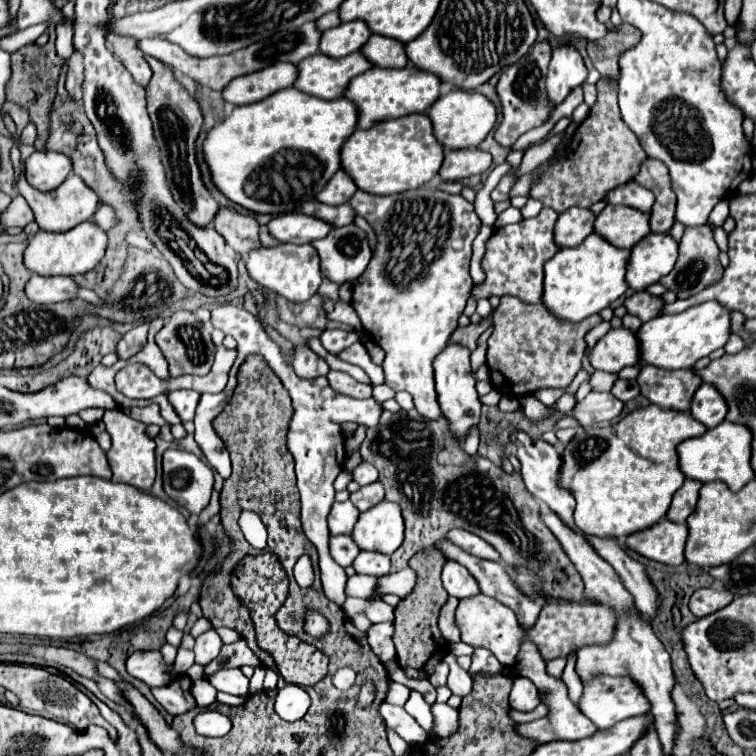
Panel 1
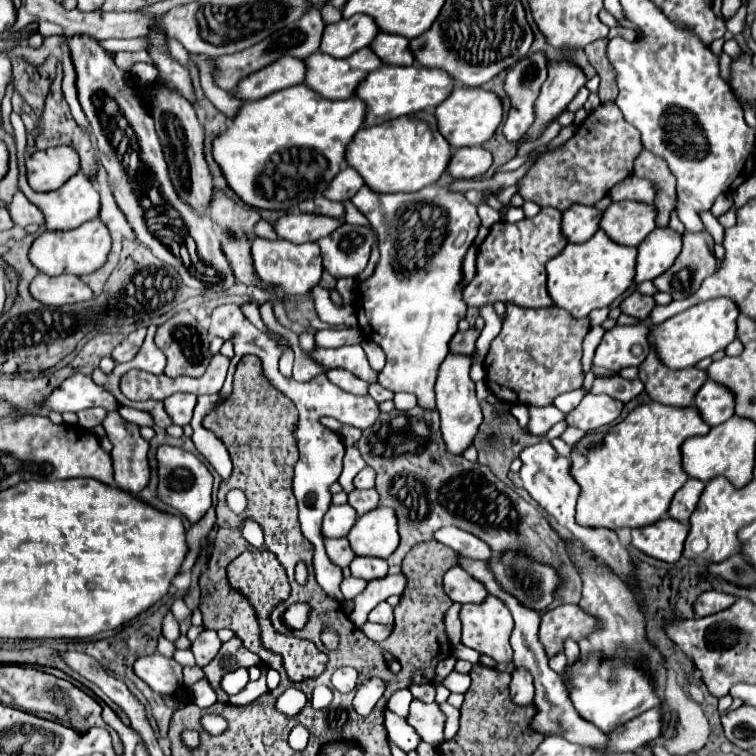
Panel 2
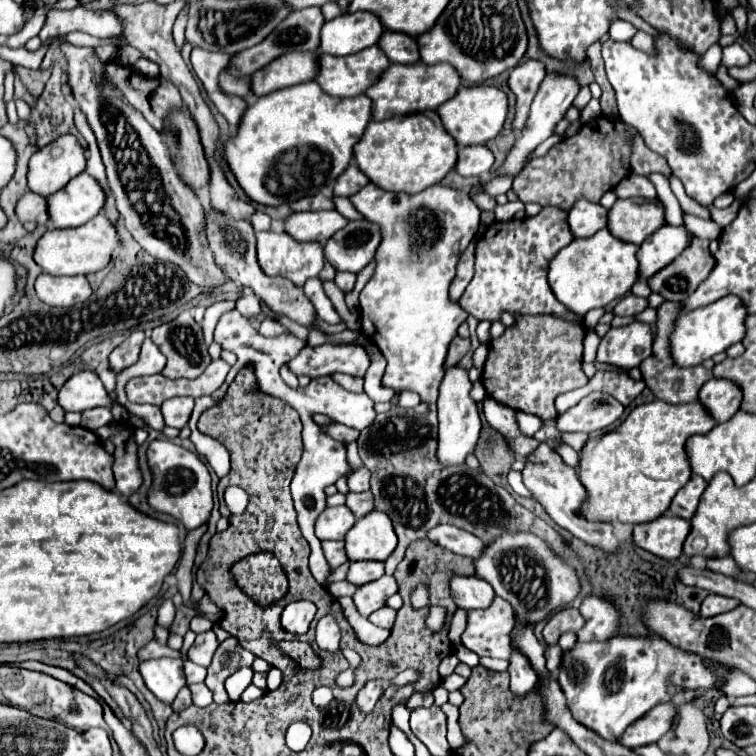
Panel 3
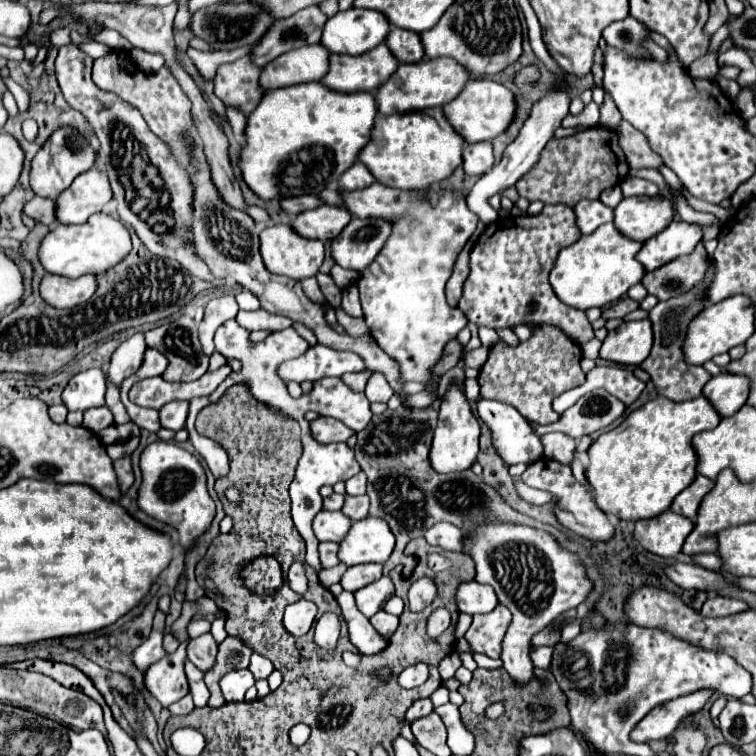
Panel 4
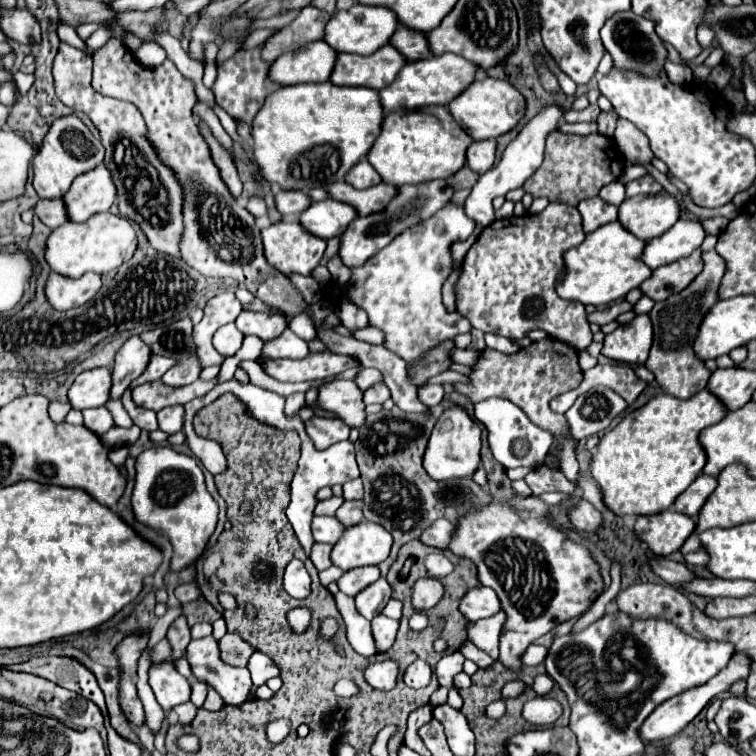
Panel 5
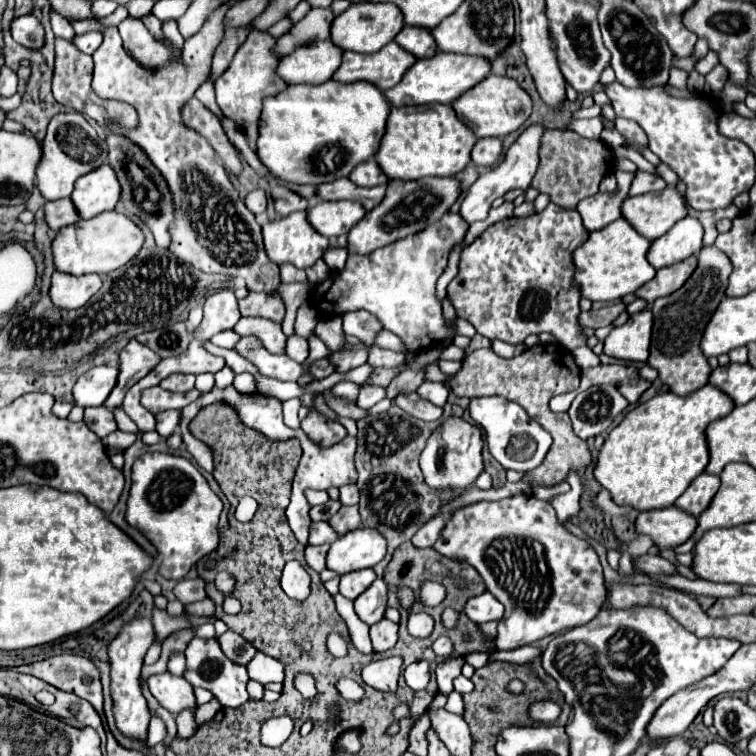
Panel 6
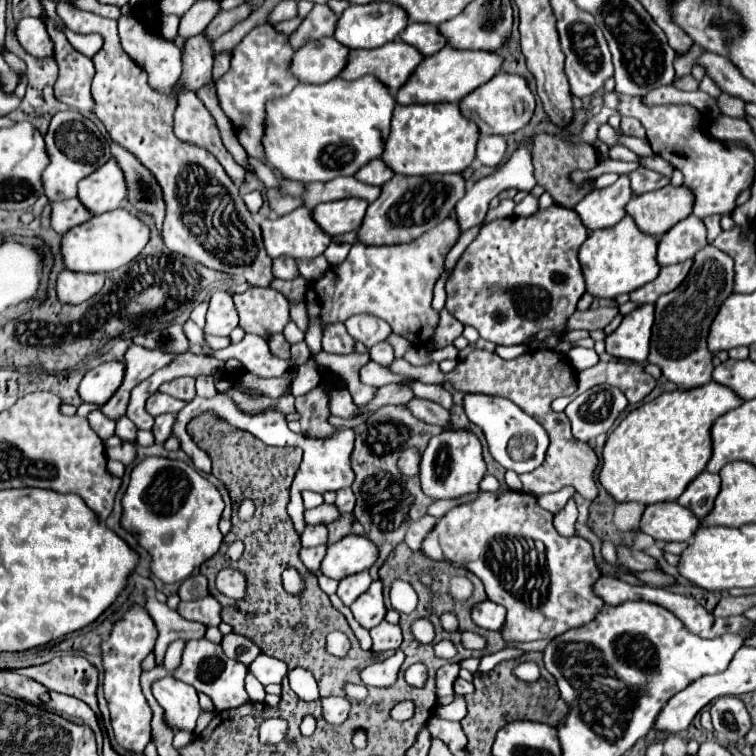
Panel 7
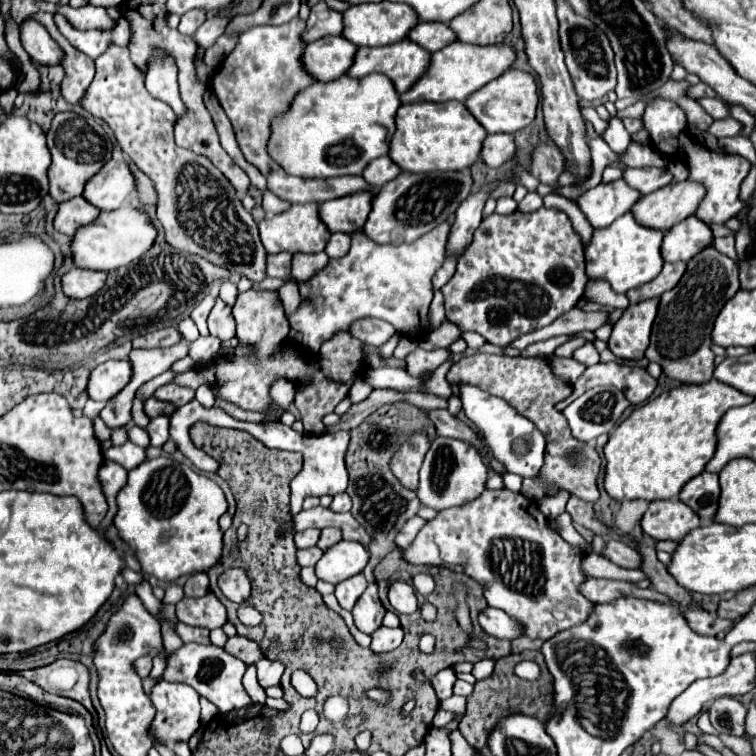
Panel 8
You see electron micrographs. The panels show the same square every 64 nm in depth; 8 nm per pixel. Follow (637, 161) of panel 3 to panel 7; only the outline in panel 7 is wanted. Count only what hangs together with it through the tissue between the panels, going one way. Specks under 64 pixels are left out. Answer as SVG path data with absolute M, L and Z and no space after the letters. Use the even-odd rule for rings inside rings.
M622 118L622 132L626 136L636 136L636 138L646 138L644 126L636 118Z

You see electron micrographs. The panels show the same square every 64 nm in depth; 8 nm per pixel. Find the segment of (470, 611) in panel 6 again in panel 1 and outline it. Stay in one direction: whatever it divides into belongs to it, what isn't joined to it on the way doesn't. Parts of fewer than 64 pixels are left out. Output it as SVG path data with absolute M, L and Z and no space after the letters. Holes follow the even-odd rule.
M448 560L444 570L442 570L442 582L444 582L444 588L450 596L462 600L466 596L476 596L480 594L480 586L476 584L476 580L470 576L470 572L460 566L458 562L454 560Z

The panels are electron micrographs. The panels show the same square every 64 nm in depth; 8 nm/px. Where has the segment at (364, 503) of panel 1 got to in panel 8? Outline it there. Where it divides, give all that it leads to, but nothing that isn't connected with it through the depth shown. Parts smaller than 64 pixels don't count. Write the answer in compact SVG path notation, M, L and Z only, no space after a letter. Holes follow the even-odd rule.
M324 528L320 532L320 540L318 540L318 548L322 550L328 550L330 546L334 546L338 540L340 540L340 530L338 528Z

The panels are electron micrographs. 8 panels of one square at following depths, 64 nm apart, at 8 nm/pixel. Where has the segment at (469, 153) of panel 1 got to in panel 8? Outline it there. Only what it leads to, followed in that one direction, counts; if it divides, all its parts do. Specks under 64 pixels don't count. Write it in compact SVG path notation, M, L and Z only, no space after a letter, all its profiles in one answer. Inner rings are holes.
M490 134L482 146L482 160L490 168L500 168L516 154L516 142L512 134Z

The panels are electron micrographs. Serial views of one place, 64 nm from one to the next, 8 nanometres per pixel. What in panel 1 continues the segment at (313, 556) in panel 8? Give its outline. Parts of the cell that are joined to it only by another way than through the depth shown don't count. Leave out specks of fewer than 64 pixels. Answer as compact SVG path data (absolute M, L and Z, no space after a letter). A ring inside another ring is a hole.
M332 536L330 538L330 556L342 566L348 568L354 558L358 556L358 546L354 544L352 536Z

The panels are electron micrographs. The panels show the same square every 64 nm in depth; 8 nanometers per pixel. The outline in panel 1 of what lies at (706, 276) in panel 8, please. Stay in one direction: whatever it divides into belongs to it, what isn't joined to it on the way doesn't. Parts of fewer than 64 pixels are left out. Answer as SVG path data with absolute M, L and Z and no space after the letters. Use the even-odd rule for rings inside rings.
M640 364L638 384L642 394L656 406L672 410L688 410L694 392L700 388L702 378L694 370L668 372L652 364Z

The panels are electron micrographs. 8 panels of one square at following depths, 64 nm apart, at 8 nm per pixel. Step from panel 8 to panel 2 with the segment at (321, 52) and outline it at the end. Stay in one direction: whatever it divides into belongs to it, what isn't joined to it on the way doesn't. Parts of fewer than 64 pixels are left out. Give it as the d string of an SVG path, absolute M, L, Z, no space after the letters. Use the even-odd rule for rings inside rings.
M284 56L284 60L276 60L276 64L246 76L236 86L234 94L242 100L260 100L276 90L296 86L304 82L306 64L304 60L296 60L294 56Z

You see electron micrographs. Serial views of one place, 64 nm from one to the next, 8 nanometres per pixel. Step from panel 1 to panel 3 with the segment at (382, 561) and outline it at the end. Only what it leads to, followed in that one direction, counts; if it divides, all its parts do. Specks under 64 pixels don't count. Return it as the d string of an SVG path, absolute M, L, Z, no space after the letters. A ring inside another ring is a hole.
M352 562L346 574L346 580L354 586L362 586L362 584L378 580L382 574L384 574L382 562Z

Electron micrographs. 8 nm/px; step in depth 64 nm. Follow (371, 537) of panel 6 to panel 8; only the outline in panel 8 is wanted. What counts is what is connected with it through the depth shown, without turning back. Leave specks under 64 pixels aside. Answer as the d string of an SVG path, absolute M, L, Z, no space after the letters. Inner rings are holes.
M340 540L338 544L334 544L324 552L324 556L316 562L314 570L318 580L338 584L362 572L366 562L368 562L368 550L362 544Z

